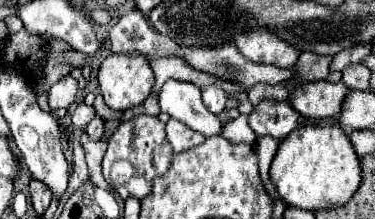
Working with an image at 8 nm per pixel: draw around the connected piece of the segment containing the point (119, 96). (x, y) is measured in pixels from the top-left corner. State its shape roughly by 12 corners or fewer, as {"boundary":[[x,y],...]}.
{"boundary":[[108,55],[98,85],[110,109],[150,95],[154,75],[142,55]]}

